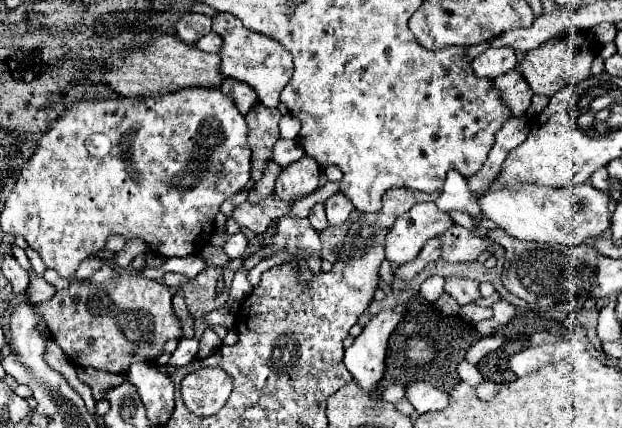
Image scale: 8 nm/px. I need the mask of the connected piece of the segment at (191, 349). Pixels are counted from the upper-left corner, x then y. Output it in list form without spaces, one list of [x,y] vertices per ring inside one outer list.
[[[179,339],[177,349],[173,351],[171,359],[169,359],[169,367],[177,369],[177,367],[185,367],[189,365],[197,355],[197,341],[195,339]]]

